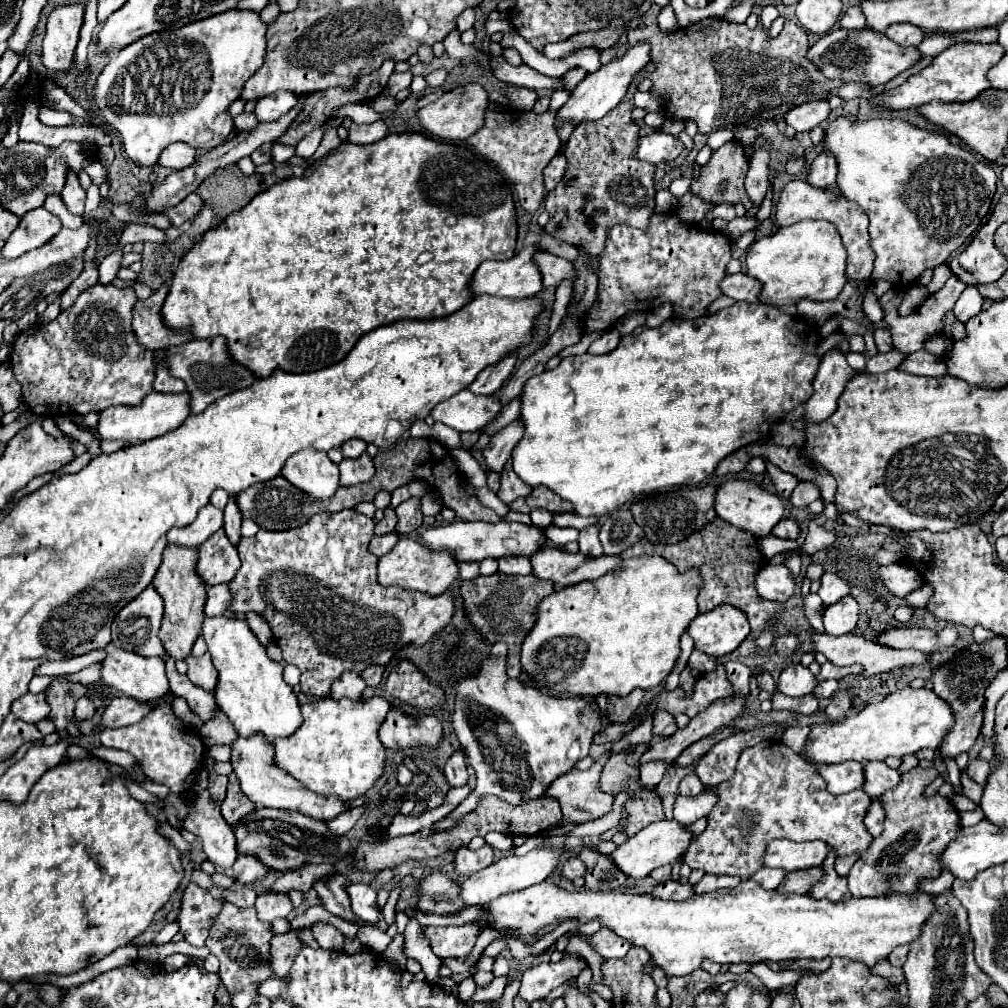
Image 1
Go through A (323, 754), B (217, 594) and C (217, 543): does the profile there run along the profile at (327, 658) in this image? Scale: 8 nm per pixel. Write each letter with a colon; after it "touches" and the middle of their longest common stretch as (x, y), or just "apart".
A: touches (321, 697)
B: touches (229, 595)
C: touches (240, 565)

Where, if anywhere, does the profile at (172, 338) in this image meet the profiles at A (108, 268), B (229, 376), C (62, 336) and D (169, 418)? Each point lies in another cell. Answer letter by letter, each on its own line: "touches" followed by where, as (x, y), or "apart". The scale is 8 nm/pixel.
A: apart
B: touches (176, 345)
C: touches (135, 332)
D: apart

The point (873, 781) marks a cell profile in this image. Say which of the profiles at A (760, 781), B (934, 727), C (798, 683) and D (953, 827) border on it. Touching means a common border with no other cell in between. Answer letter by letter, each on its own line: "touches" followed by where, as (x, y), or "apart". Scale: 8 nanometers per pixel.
A: touches (866, 793)
B: touches (874, 760)
C: apart
D: touches (892, 787)

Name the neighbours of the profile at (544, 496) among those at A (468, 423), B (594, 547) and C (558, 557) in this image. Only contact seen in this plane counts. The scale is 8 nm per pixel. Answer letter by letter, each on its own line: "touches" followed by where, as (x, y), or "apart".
A: apart
B: apart
C: apart

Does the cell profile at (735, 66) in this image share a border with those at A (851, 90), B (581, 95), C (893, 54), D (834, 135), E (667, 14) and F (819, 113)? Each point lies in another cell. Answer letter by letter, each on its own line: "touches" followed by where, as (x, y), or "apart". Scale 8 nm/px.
A: touches (835, 88)
B: touches (626, 50)
C: touches (819, 70)
D: apart
E: touches (660, 29)
F: touches (804, 103)

